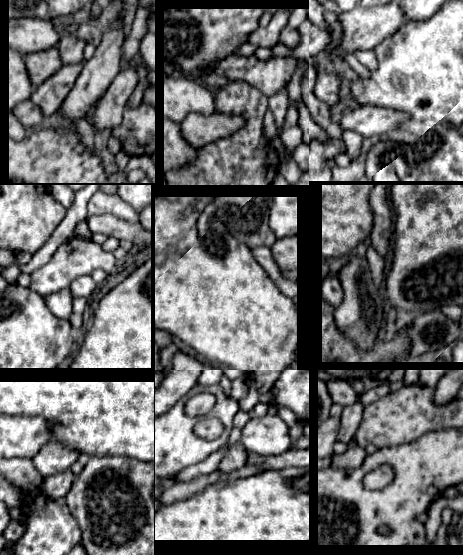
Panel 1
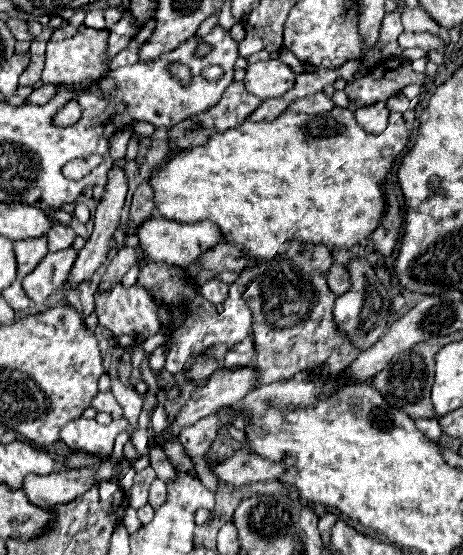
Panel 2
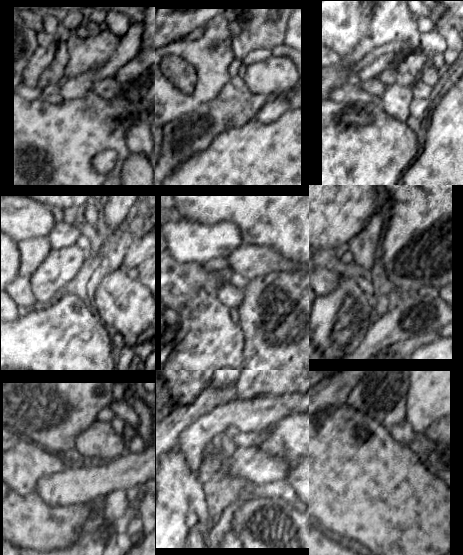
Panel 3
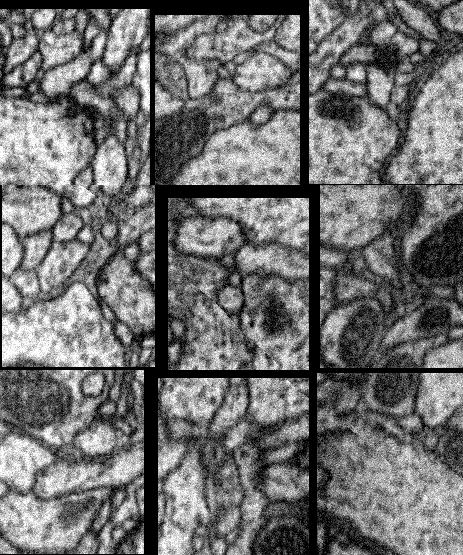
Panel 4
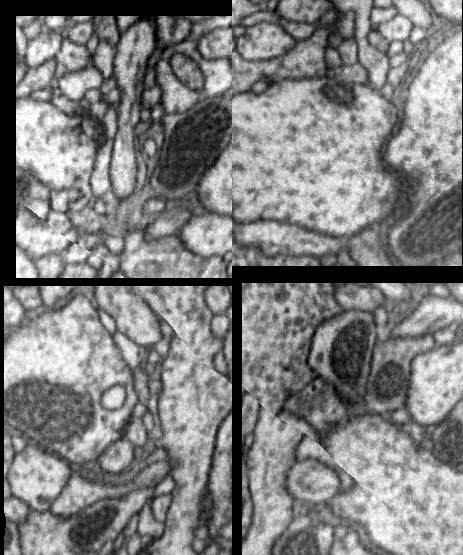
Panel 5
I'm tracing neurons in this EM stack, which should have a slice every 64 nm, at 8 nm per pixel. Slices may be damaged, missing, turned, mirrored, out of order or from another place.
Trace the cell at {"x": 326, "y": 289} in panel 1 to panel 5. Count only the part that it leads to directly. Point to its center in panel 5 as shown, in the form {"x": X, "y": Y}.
{"x": 350, "y": 297}

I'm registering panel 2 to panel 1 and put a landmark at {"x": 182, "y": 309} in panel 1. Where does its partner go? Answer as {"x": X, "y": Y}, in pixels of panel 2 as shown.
{"x": 347, "y": 483}

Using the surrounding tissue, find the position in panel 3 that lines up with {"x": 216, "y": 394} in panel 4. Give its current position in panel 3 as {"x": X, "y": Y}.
{"x": 206, "y": 373}

